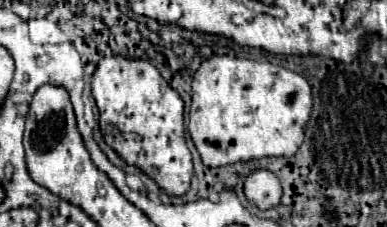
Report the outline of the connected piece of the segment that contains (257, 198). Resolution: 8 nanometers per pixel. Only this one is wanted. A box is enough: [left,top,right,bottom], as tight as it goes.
[245,170,281,208]

